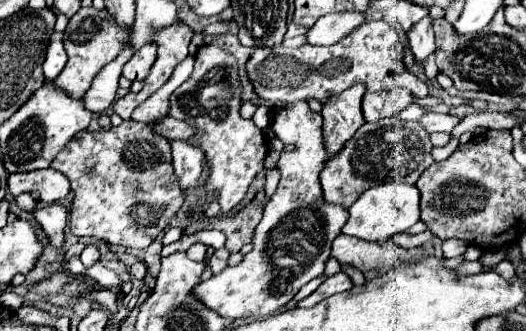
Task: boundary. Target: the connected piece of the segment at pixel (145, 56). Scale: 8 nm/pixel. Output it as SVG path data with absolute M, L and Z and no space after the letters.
M155 43L143 45L123 67L123 77L129 81L143 81L151 69L151 63L155 61Z

